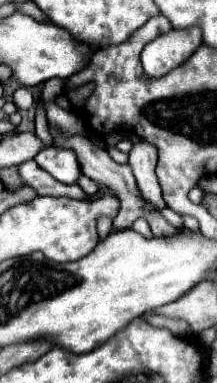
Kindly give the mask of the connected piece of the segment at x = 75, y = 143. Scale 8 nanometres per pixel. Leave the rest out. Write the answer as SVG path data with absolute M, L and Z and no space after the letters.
M50 127L50 133L52 133L52 137L54 137L54 145L58 145L58 147L68 147L68 149L76 151L78 161L80 161L80 167L82 167L82 173L84 173L86 177L90 177L92 181L96 181L100 189L110 189L110 191L120 199L120 211L118 211L118 215L114 217L114 227L118 227L118 229L130 229L134 221L142 217L142 219L148 221L148 225L150 225L154 237L174 237L174 235L180 231L180 229L176 229L174 225L170 225L170 223L168 223L168 221L166 221L158 211L146 207L146 201L144 201L144 197L142 197L140 191L138 191L136 179L134 179L132 169L130 169L128 163L120 165L120 163L112 161L110 155L108 155L104 149L94 147L94 145L90 143L88 137L74 135L74 137L64 139L64 137L54 129L54 127Z

